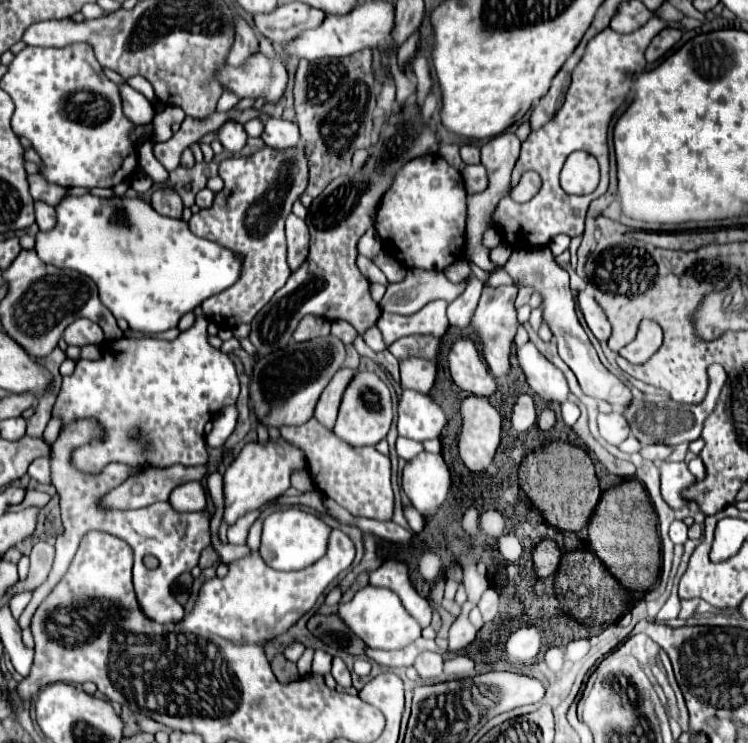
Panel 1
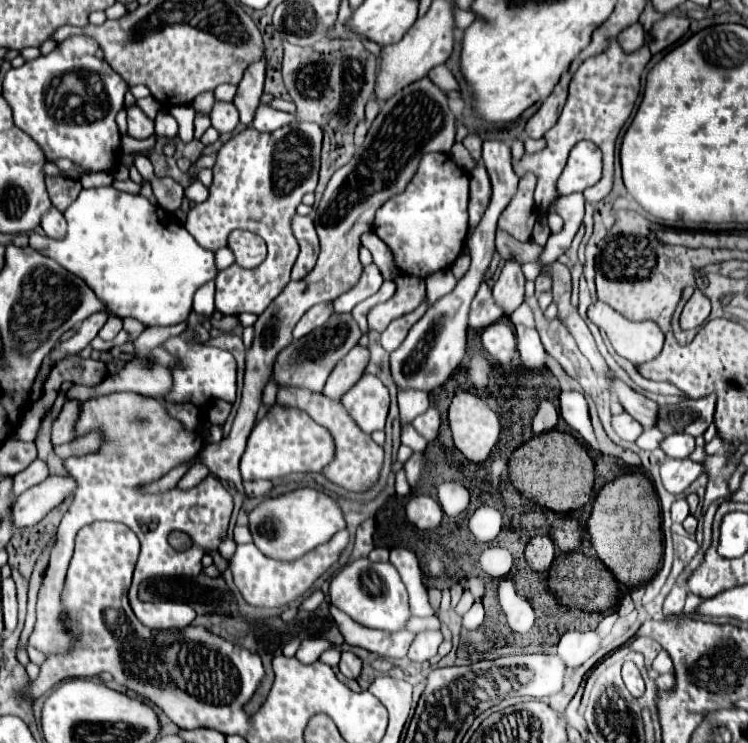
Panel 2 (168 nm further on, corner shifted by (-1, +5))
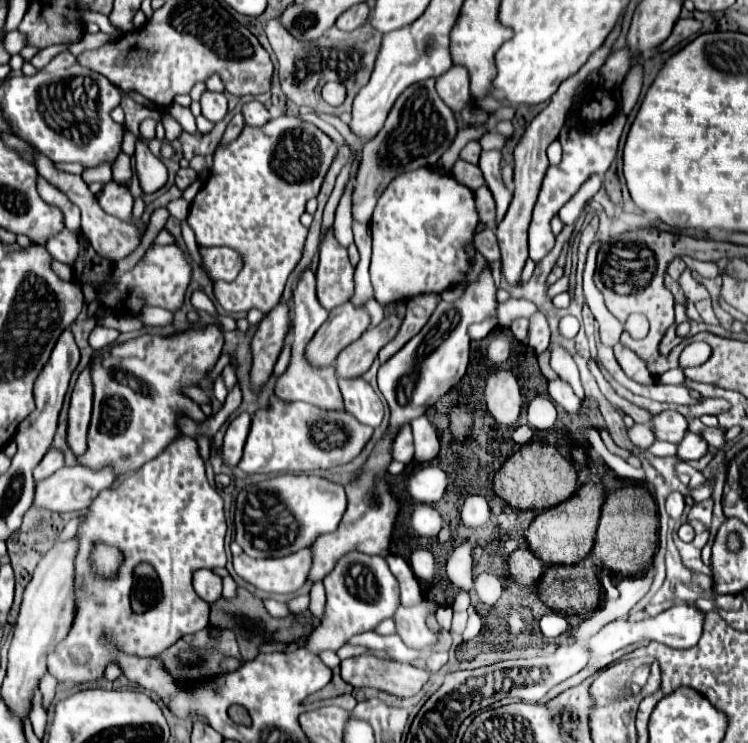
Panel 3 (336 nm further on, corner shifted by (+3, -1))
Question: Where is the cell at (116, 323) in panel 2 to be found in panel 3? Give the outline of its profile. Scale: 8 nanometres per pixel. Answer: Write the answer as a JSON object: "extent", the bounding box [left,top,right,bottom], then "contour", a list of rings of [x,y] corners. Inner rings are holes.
{"extent":[89,327,119,351],"contour":[[[95,327],[89,335],[89,345],[97,351],[97,349],[103,349],[111,343],[115,343],[119,337],[119,331],[117,329],[109,329],[109,327]]]}

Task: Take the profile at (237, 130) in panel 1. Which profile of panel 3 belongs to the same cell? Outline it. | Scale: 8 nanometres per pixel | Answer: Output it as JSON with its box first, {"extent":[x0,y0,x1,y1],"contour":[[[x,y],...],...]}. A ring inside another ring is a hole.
{"extent":[201,91,227,123],"contour":[[[205,91],[201,97],[201,113],[207,117],[211,123],[219,123],[227,115],[227,99],[223,93],[211,93]]]}

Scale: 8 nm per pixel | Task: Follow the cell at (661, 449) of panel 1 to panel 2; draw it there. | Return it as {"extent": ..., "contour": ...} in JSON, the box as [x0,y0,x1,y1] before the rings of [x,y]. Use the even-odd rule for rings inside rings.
{"extent":[661,433,695,459],"contour":[[[677,433],[677,435],[669,435],[663,443],[661,449],[667,453],[667,457],[675,457],[675,459],[685,459],[693,453],[695,449],[695,439],[687,433]]]}

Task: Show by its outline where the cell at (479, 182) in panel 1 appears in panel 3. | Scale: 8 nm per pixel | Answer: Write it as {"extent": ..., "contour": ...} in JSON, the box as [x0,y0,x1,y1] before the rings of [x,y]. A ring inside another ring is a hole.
{"extent":[475,187,495,225],"contour":[[[479,187],[475,191],[475,205],[477,205],[477,213],[479,213],[479,221],[483,225],[491,225],[493,223],[493,215],[495,215],[495,203],[491,197],[489,187]]]}

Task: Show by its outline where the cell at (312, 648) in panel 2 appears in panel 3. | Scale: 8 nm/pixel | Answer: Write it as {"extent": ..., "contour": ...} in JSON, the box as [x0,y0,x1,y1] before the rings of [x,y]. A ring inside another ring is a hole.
{"extent":[305,555,399,655],"contour":[[[345,555],[345,559],[339,559],[337,567],[323,579],[323,585],[327,593],[325,619],[305,643],[305,649],[313,655],[337,651],[349,637],[373,631],[383,619],[393,617],[399,607],[399,583],[389,571],[387,561],[377,555]]]}

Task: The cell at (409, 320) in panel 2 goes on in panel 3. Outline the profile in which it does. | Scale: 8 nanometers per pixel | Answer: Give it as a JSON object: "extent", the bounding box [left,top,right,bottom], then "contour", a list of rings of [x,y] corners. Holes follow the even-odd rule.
{"extent":[379,293,441,363],"contour":[[[433,293],[407,299],[407,315],[403,319],[403,325],[399,327],[397,335],[379,351],[381,363],[385,363],[391,355],[395,355],[417,331],[421,331],[421,327],[429,321],[429,315],[433,313],[433,309],[437,307],[439,301],[441,301],[441,297],[433,295]]]}

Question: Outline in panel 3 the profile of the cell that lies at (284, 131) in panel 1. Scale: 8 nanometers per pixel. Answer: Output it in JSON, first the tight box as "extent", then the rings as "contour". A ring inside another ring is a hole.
{"extent":[243,101,271,127],"contour":[[[249,101],[243,105],[243,117],[245,117],[245,123],[249,127],[263,127],[265,123],[271,121],[269,111],[257,101]]]}

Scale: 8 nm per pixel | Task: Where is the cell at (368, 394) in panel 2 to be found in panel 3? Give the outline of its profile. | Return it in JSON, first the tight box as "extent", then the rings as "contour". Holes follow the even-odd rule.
{"extent":[339,377,383,427],"contour":[[[361,377],[357,379],[339,379],[339,389],[345,399],[345,409],[357,417],[359,423],[369,425],[369,427],[379,427],[383,421],[383,403],[373,391],[373,387],[363,381]]]}

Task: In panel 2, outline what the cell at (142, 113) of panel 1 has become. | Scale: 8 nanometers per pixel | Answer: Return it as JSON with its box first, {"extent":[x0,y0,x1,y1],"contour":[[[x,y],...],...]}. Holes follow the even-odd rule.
{"extent":[127,105,153,139],"contour":[[[133,105],[127,109],[127,133],[135,139],[147,139],[153,135],[153,121],[145,117],[145,113]]]}

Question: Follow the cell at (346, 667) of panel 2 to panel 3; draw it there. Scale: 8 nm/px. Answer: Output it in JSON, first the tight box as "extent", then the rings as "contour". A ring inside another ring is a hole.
{"extent":[341,655,429,697],"contour":[[[359,655],[341,661],[341,677],[353,687],[377,687],[393,695],[409,697],[421,689],[429,673],[409,669],[401,663],[389,663],[375,659],[373,655]],[[417,675],[417,679],[415,679]]]}

